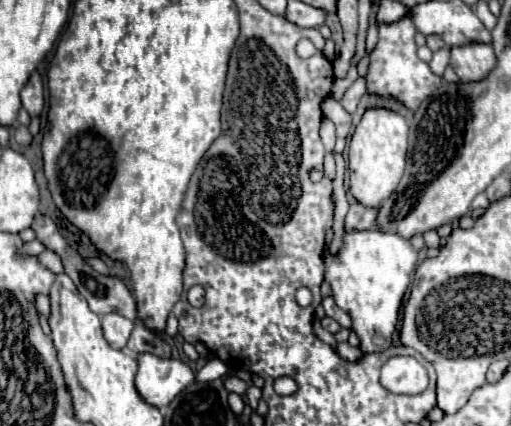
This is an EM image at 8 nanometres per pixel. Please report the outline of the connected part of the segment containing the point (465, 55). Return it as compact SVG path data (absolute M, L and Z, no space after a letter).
M465 43L451 47L449 65L461 81L477 81L485 77L495 65L493 47L485 43Z

